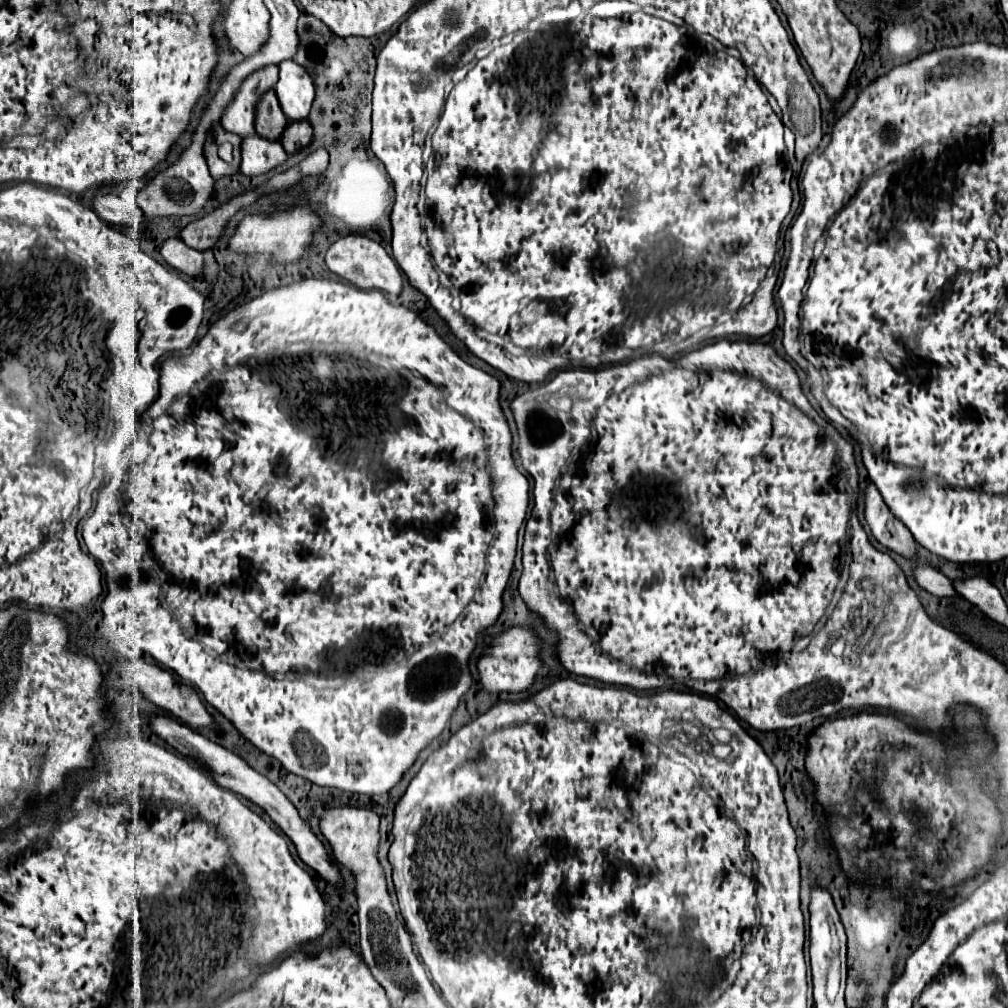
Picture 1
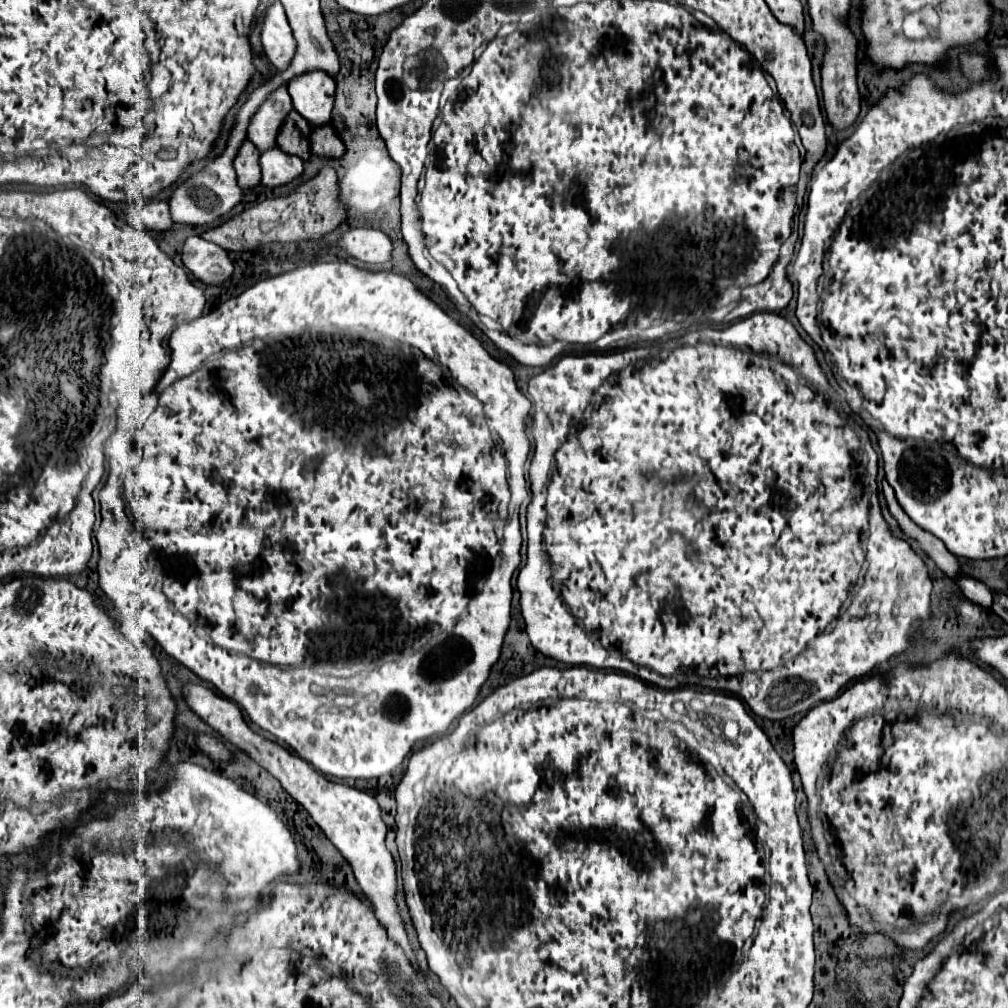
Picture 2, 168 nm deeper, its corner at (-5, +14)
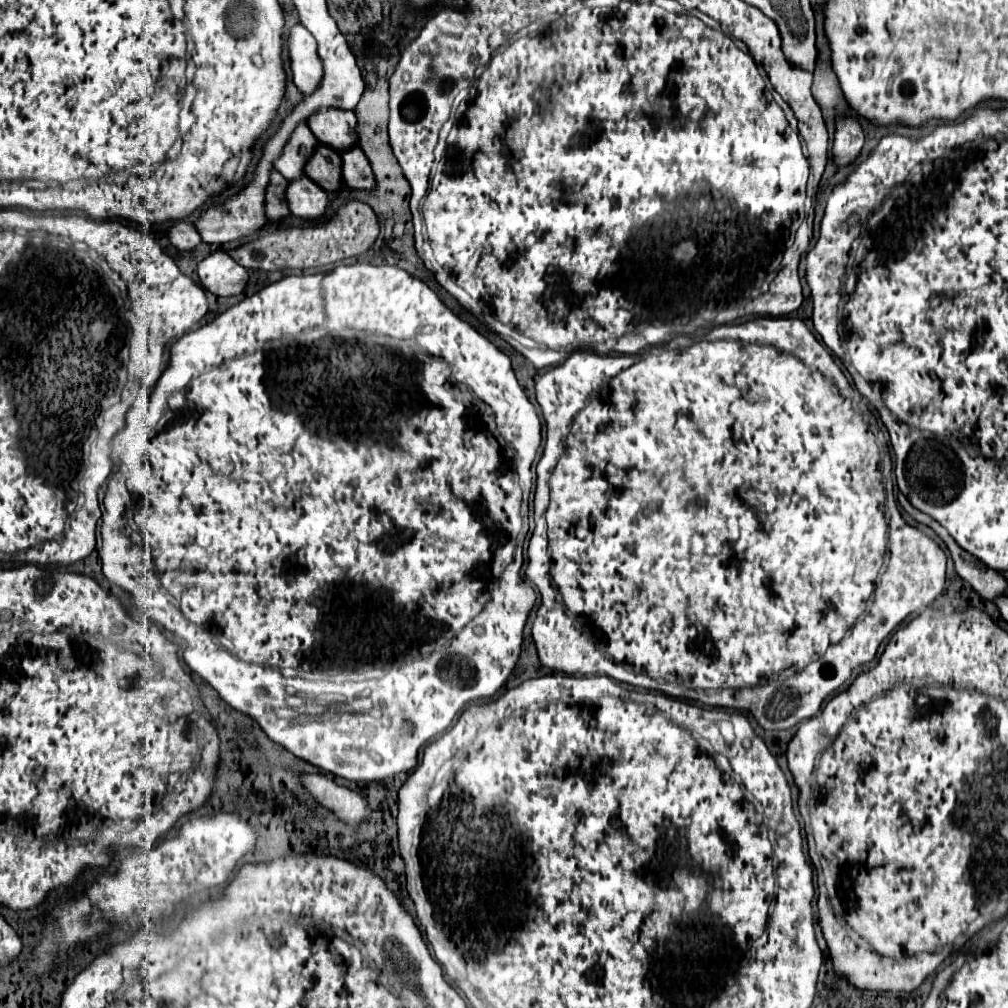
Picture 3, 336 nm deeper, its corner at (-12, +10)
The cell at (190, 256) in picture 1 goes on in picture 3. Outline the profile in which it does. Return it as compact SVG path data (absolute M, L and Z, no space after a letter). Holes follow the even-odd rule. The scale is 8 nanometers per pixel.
M211 251L199 265L197 275L201 285L219 297L239 295L249 279L247 269L235 263L225 251Z

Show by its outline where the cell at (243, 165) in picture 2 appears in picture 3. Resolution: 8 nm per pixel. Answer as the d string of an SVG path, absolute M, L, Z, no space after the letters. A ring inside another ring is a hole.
M277 169L269 171L269 185L265 189L265 215L269 219L283 219L289 215L285 197L283 197L283 189L285 189L285 177L281 177L281 173Z

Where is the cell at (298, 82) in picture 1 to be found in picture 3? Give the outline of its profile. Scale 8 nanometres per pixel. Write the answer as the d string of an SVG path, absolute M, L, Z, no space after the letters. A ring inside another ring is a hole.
M319 109L307 119L309 129L317 137L317 141L343 151L355 145L355 113L345 109Z

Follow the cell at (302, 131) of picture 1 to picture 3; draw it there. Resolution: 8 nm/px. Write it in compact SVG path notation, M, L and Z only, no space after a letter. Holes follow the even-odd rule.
M353 147L341 153L341 161L343 161L341 175L349 187L357 187L357 189L373 187L373 173L371 173L369 161L359 147Z

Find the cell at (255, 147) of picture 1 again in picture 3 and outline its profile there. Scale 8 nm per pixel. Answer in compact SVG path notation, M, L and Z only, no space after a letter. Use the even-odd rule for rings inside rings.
M299 175L287 181L285 199L293 215L307 219L321 217L327 207L327 191L311 181L307 175Z

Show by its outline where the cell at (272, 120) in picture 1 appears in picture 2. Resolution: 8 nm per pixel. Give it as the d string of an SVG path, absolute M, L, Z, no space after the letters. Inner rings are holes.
M292 111L286 117L286 123L278 135L278 147L288 153L288 155L296 155L302 161L310 159L310 131L312 125L300 117L296 111Z

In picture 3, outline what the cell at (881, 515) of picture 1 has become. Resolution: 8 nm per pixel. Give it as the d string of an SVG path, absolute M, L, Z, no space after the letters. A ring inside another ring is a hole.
M902 493L897 496L899 505L905 512L909 513L917 523L921 525L927 525L931 527L941 539L943 543L947 545L951 557L953 557L953 563L955 563L955 571L961 579L965 579L983 599L995 599L997 595L1003 595L1005 589L1007 589L1007 581L993 569L989 569L987 565L983 565L981 561L977 561L973 555L965 553L957 541L953 541L953 537L937 523L933 521L931 517L927 517L925 513L919 513L917 509L913 509L913 505L903 497Z

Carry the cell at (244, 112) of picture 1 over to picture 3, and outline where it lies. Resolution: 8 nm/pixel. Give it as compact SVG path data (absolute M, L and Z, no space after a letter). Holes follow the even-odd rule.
M299 123L295 127L295 131L291 133L289 141L285 143L281 155L275 159L275 169L285 177L285 179L293 179L297 175L303 173L303 165L309 159L309 153L315 147L315 137L311 133L311 129L307 127L307 123Z

